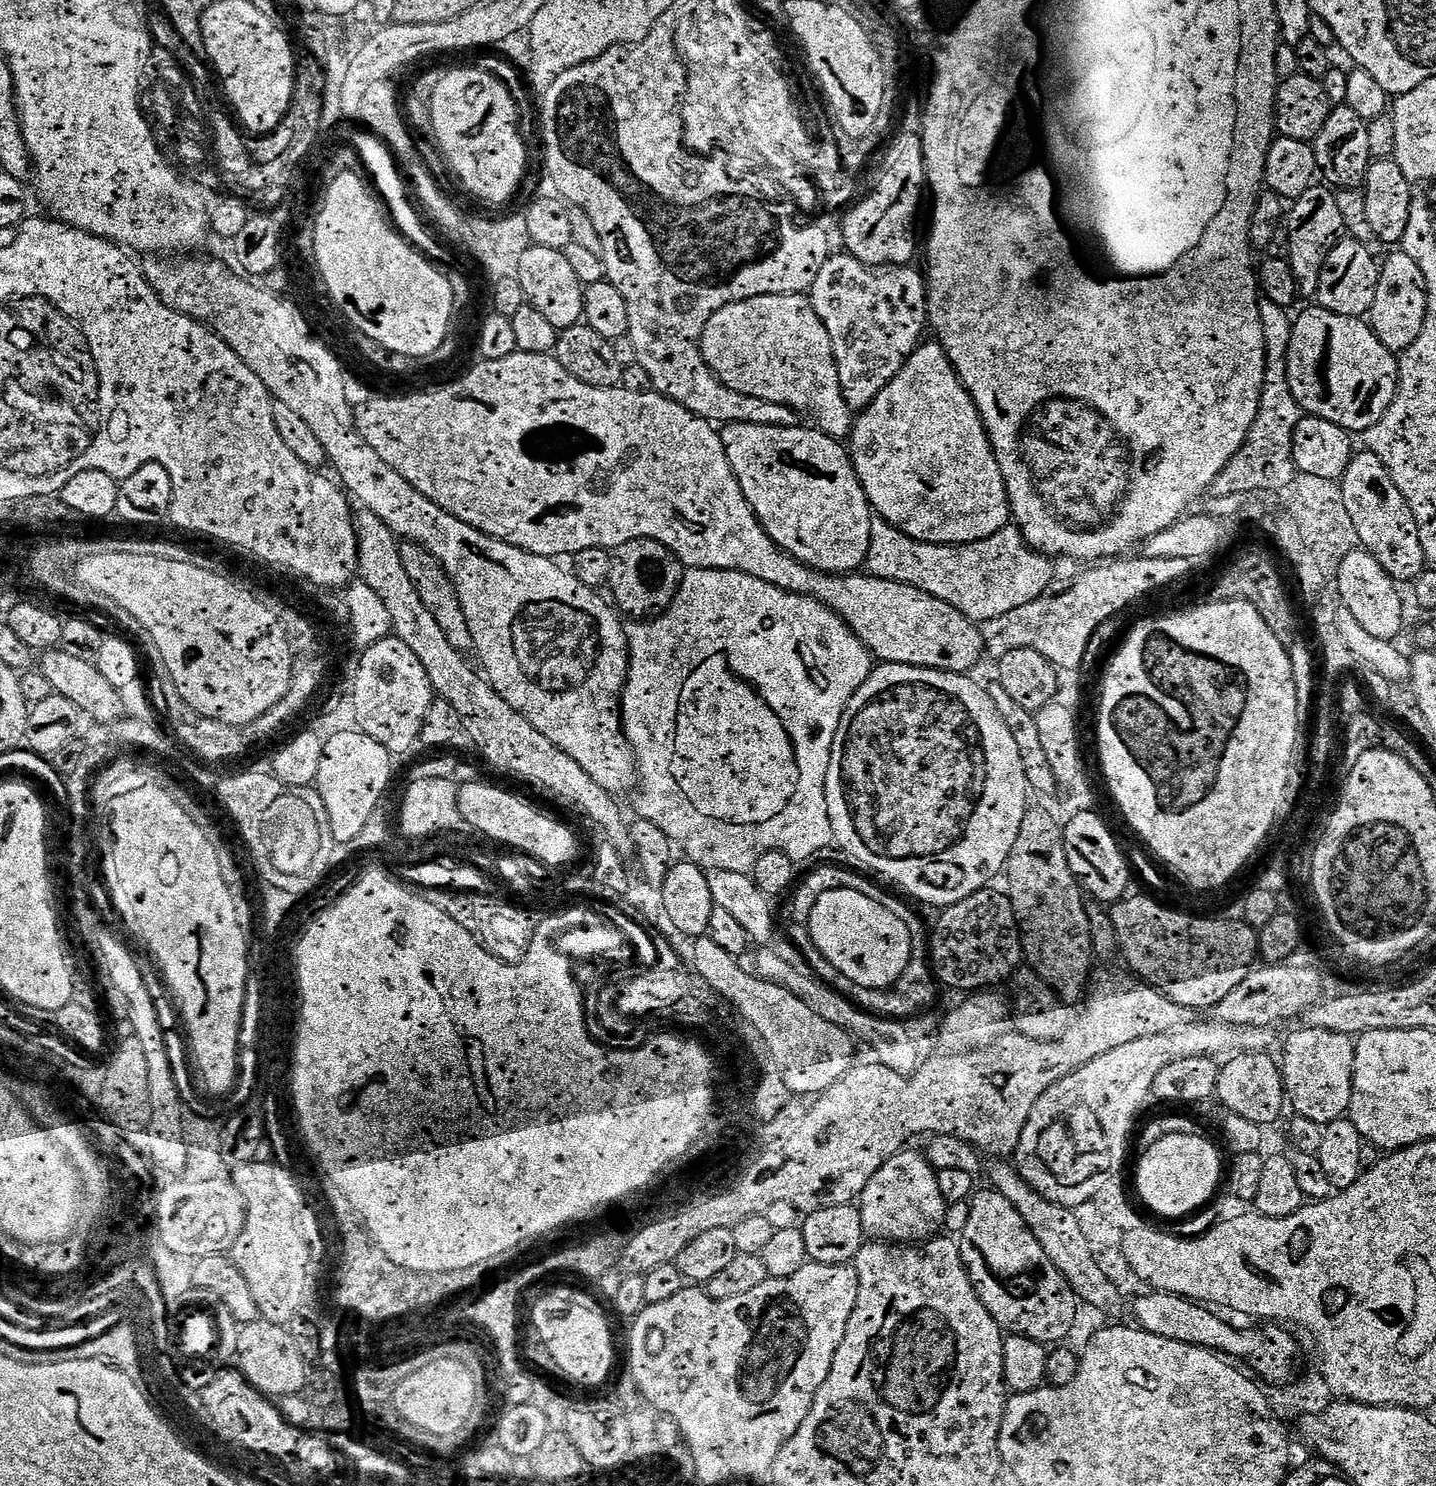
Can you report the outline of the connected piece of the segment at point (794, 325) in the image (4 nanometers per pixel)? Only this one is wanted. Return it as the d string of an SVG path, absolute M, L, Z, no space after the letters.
M807 295L759 296L728 304L724 309L718 310L714 319L714 330L715 328L712 340L716 343L716 349L712 354L710 352L707 362L721 383L742 395L753 395L766 402L780 403L800 414L804 414L804 411L817 412L824 419L825 429L851 433L854 412L843 398L832 339Z

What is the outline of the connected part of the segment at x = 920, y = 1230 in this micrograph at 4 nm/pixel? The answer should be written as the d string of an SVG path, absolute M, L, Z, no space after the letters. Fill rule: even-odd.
M903 1152L884 1163L859 1198L860 1226L865 1237L873 1241L894 1244L924 1242L935 1237L946 1220L948 1203L937 1171L922 1156L915 1160L915 1170L910 1170L907 1156Z

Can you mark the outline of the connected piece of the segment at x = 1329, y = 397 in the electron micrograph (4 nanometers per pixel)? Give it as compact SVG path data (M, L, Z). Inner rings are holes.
M1312 306L1301 314L1300 322L1298 318L1298 323L1293 327L1287 357L1288 374L1292 378L1297 377L1300 367L1324 368L1324 377L1321 380L1312 380L1311 374L1304 372L1300 376L1300 381L1298 379L1295 381L1294 391L1301 409L1307 415L1317 416L1326 422L1334 422L1350 434L1363 434L1368 428L1375 426L1396 400L1400 365L1394 352L1379 340L1367 319L1340 317L1322 307Z

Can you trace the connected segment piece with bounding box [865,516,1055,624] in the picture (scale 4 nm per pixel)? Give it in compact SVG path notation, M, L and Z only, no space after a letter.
M873 517L870 530L870 549L867 550L865 569L869 575L883 580L902 582L914 586L952 605L975 624L992 624L1008 614L1017 613L1031 604L1035 605L1050 589L1054 578L1053 559L1028 546L1019 525L1009 524L988 539L967 545L932 544L910 538L880 517Z

